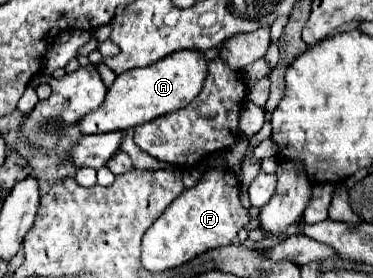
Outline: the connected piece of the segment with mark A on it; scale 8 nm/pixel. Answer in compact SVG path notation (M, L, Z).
M175 52L173 56L165 56L165 60L153 64L153 68L133 68L133 72L125 72L115 78L113 86L107 90L103 104L97 110L85 114L77 122L77 128L83 134L117 132L185 108L201 92L201 86L205 82L205 68L207 60L201 52Z

